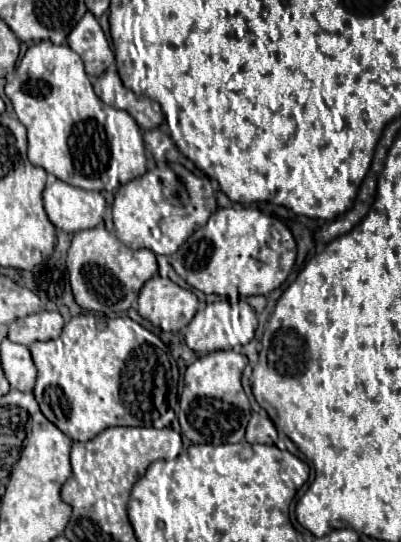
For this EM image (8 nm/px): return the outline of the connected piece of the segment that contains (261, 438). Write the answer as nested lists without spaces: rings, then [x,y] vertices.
[[[253,413],[246,427],[245,440],[249,443],[272,445],[277,442],[278,433],[268,417]]]

